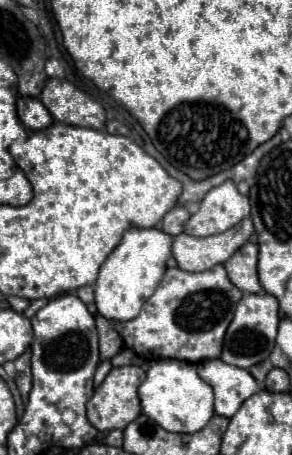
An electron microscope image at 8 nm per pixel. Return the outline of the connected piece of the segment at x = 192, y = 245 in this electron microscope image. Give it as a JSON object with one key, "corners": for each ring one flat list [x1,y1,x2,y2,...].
{"corners":[[246,218,244,222,236,224,232,230,206,238,180,234,174,238,172,256,176,258,180,270,204,272,210,270,212,266,224,264,242,244,248,242,252,232,254,232,252,220]]}

